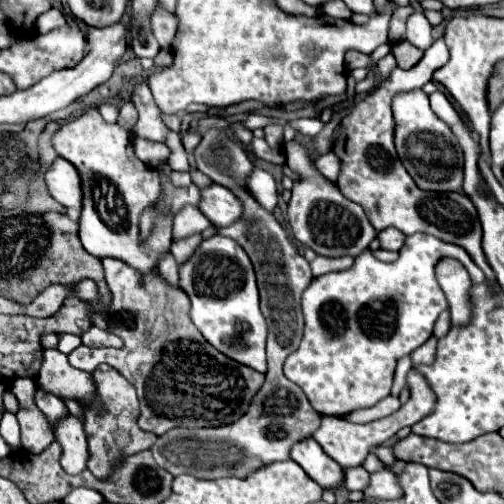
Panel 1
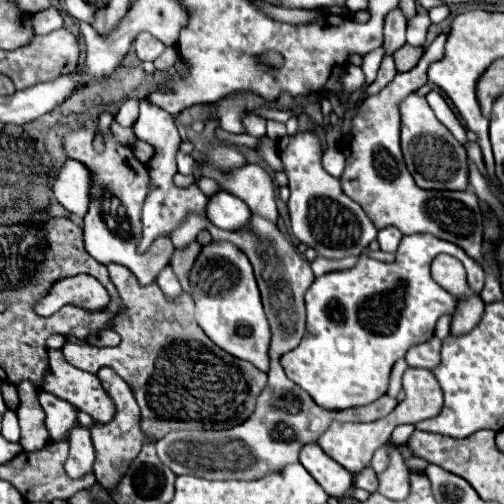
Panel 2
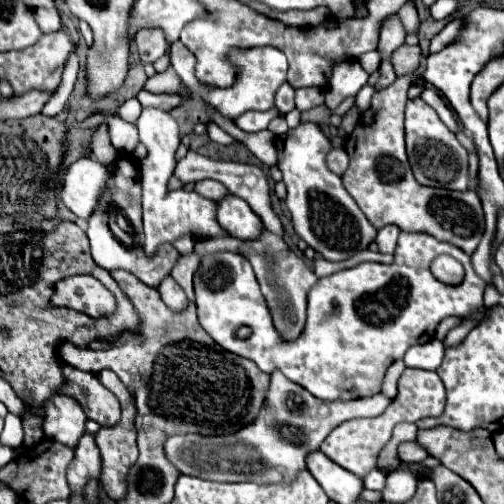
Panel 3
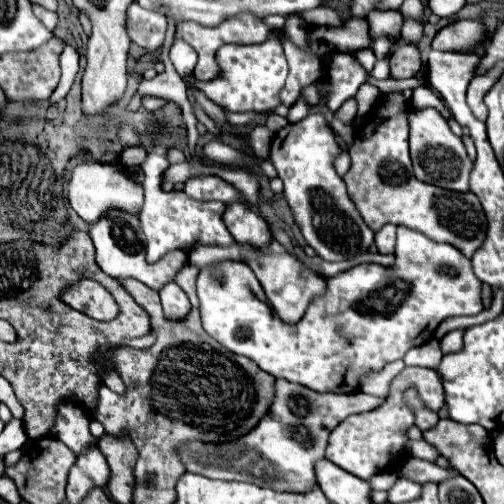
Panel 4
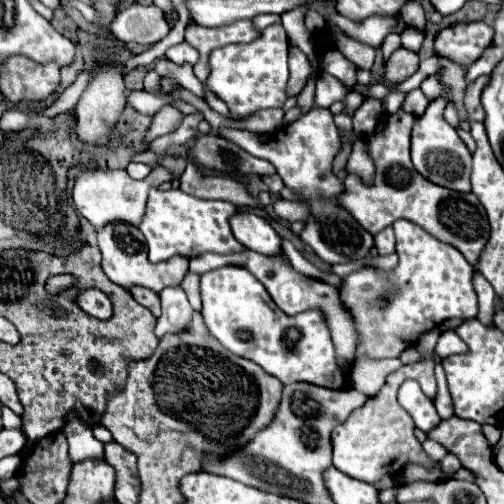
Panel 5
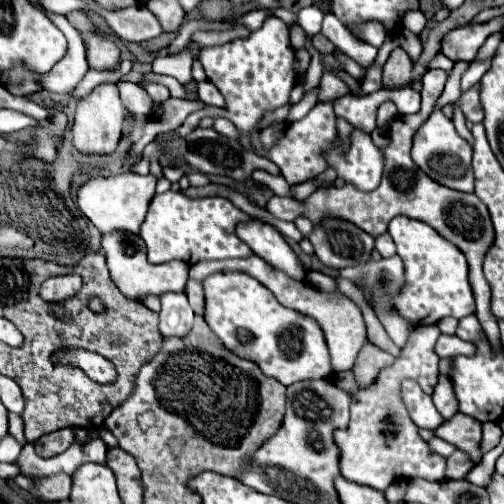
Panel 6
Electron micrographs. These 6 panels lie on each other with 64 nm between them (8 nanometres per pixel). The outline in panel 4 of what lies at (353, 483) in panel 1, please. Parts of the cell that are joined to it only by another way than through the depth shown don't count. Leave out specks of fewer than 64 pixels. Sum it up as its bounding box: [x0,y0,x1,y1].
[370,472,398,490]

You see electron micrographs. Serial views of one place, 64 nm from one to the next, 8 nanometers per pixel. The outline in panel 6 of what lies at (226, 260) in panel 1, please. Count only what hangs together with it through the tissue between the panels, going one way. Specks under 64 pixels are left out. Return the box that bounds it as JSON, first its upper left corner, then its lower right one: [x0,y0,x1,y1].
[204,216,476,386]

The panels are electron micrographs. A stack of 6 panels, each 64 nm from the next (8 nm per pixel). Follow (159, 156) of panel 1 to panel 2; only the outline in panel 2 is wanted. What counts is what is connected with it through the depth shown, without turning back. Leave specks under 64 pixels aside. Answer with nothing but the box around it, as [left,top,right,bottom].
[132,142,152,164]

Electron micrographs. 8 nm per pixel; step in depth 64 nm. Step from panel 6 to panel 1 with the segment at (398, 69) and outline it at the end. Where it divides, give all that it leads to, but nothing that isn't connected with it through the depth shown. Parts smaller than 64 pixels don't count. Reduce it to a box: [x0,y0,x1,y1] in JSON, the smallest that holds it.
[392,42,422,70]

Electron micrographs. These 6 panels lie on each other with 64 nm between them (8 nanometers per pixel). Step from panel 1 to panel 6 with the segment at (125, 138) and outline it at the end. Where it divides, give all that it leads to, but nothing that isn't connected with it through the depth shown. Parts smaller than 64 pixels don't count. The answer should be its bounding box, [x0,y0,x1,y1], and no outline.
[102,232,188,302]

